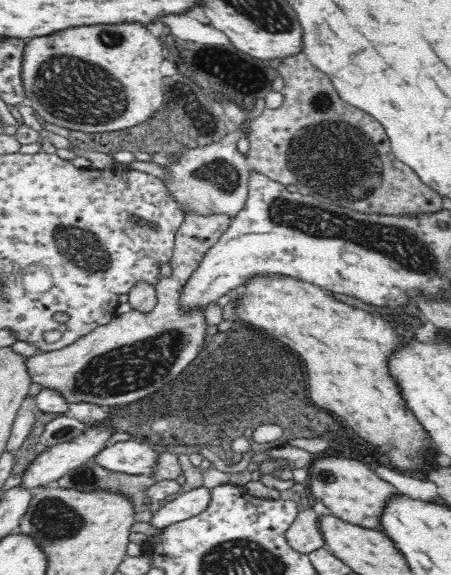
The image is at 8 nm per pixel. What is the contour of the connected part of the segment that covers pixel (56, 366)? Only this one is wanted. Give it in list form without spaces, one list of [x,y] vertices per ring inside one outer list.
[[[186,209],[183,221],[176,231],[175,247],[168,262],[171,273],[158,280],[155,286],[158,288],[156,306],[150,312],[131,309],[128,313],[115,315],[110,323],[94,328],[94,331],[81,336],[65,348],[30,357],[26,368],[32,382],[39,382],[43,387],[60,391],[68,402],[92,402],[101,407],[124,406],[148,398],[154,391],[168,388],[175,378],[198,357],[209,338],[206,308],[198,307],[194,311],[183,311],[179,305],[183,289],[206,252],[220,240],[224,231],[232,224],[234,217],[224,213],[200,214],[192,209]]]

